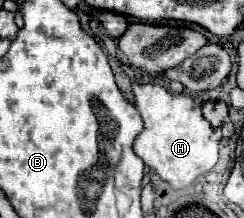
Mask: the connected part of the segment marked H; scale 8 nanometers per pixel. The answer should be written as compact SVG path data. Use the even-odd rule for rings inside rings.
M133 85L135 105L145 121L143 133L135 139L133 151L173 189L189 187L199 175L209 173L217 163L219 143L211 139L213 127L205 121L201 107L189 95L171 93L161 85Z

